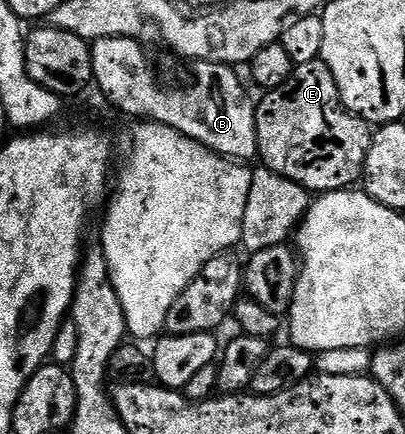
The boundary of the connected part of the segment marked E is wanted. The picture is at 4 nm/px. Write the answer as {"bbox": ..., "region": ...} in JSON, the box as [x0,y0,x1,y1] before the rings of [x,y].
{"bbox":[254,59,372,195],"region":[[[319,59],[312,63],[296,65],[285,83],[269,90],[263,97],[266,98],[257,102],[254,114],[258,157],[265,168],[318,195],[330,193],[333,189],[351,188],[355,184],[354,180],[363,176],[372,140],[371,122],[349,113],[344,108],[342,100],[338,97],[336,79],[332,79],[332,71],[328,71],[323,61]]]}

